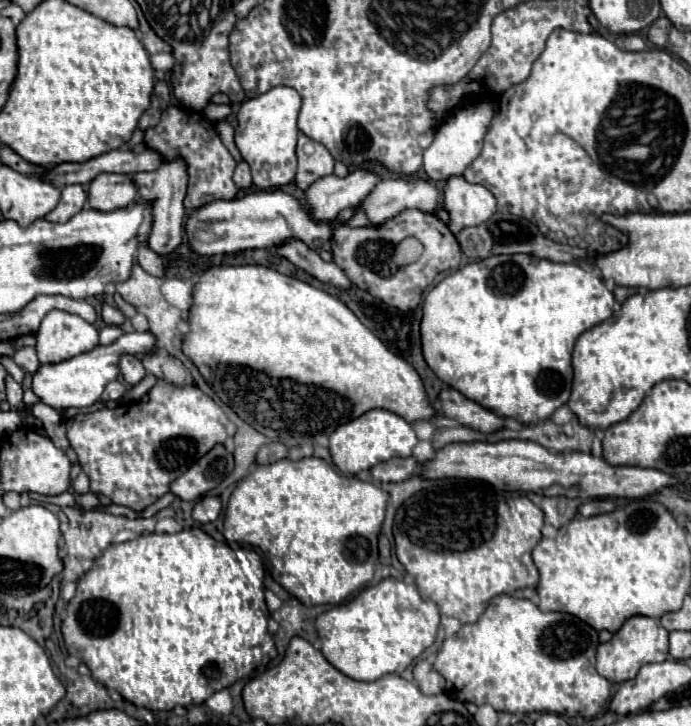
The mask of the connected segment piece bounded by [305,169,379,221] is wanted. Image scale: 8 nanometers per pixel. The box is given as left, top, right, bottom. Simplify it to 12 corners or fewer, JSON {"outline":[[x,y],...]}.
{"outline":[[363,169],[321,177],[305,191],[311,215],[333,221],[379,179]]}

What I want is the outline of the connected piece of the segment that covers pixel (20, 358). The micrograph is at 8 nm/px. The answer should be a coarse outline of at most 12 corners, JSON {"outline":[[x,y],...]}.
{"outline":[[19,347],[13,361],[25,371],[35,373],[39,359],[35,347]]}

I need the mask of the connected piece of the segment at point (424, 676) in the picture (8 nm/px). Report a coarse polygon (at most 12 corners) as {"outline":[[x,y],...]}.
{"outline":[[425,659],[417,661],[413,677],[425,695],[445,691],[445,679]]}

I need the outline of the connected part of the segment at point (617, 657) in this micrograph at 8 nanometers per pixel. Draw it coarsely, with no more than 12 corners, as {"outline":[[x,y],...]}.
{"outline":[[629,617],[597,649],[607,681],[633,679],[669,659],[669,633],[651,617]]}

